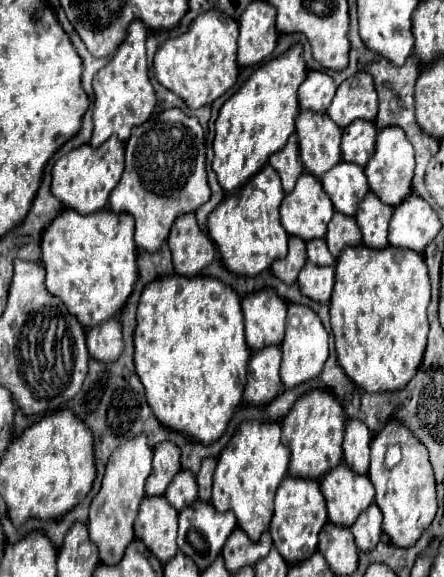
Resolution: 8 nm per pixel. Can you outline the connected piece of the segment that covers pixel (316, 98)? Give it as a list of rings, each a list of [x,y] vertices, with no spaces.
[[[311,70],[307,74],[307,80],[299,88],[299,108],[309,108],[311,112],[327,112],[333,96],[335,96],[335,82],[329,74]]]

